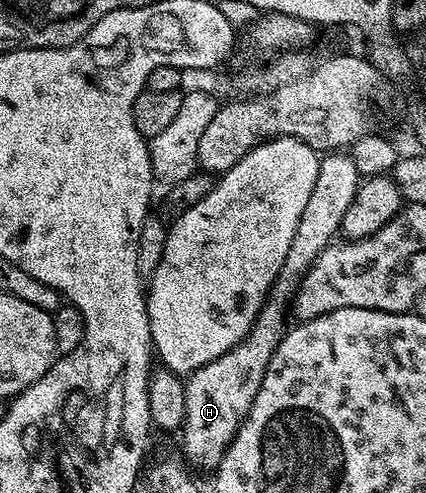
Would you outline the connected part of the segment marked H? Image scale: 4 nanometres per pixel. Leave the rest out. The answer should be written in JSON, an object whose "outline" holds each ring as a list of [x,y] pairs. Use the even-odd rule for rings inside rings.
{"outline":[[[332,151],[321,156],[318,179],[314,182],[314,191],[310,191],[310,199],[302,211],[302,219],[298,219],[298,231],[294,231],[294,240],[286,254],[286,263],[282,263],[282,271],[254,319],[252,330],[243,341],[226,351],[226,355],[187,374],[184,381],[186,411],[182,434],[184,433],[183,456],[189,466],[197,465],[200,469],[214,471],[222,463],[234,435],[240,430],[240,424],[254,403],[254,395],[258,395],[258,387],[262,387],[262,375],[266,375],[266,367],[285,335],[284,320],[289,320],[290,302],[296,288],[314,259],[318,259],[324,248],[337,240],[342,215],[346,215],[361,180],[356,160],[347,152]]]}

